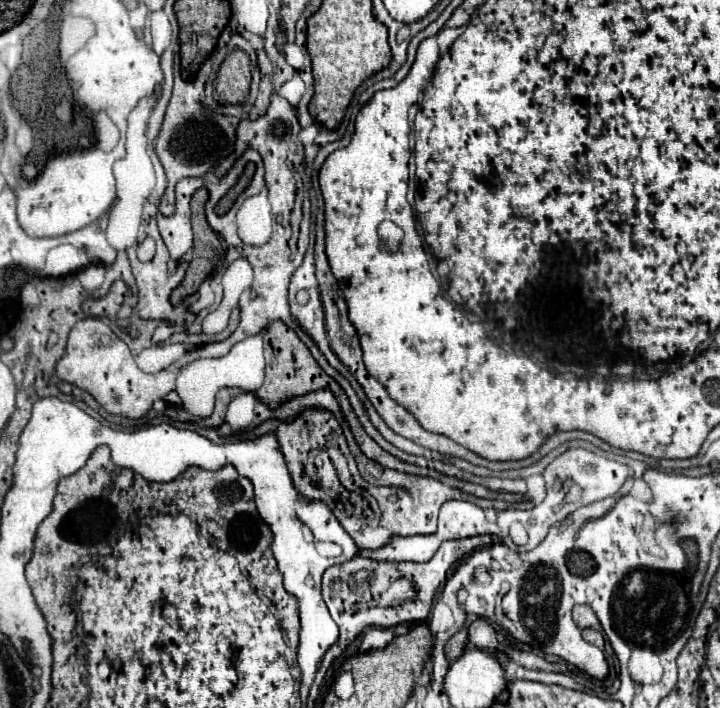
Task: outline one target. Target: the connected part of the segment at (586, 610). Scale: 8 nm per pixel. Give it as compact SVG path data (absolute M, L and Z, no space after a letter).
M586 604L574 606L572 618L574 618L574 622L576 622L578 628L598 628L598 632L602 632L602 626L600 626L594 610L590 606L586 606Z

